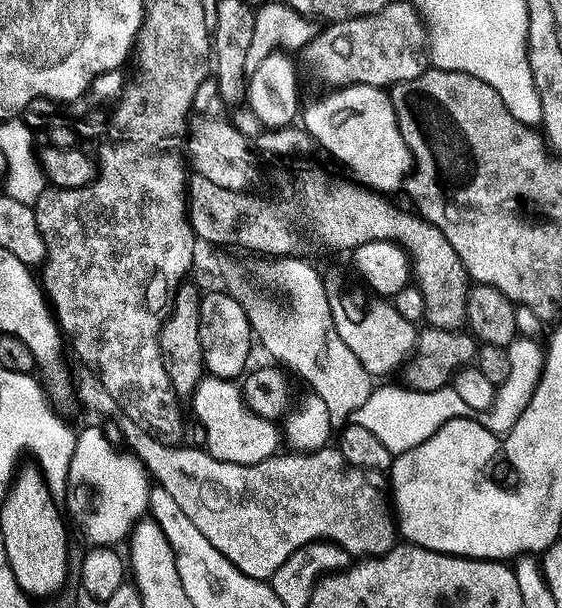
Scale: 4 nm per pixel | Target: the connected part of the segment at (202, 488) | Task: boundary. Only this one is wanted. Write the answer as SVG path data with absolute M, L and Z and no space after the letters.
M87 367L80 369L74 377L77 400L81 401L88 412L108 417L104 419L113 421L120 427L123 444L139 457L157 486L171 494L176 505L191 518L196 529L236 569L252 580L273 580L275 573L287 563L289 557L312 543L334 542L345 554L354 556L354 559L386 556L399 544L400 534L390 500L390 485L383 472L357 468L336 447L307 453L289 453L290 455L280 453L260 465L242 466L222 462L203 448L184 449L185 447L178 445L167 445L121 413L119 405L93 370Z

